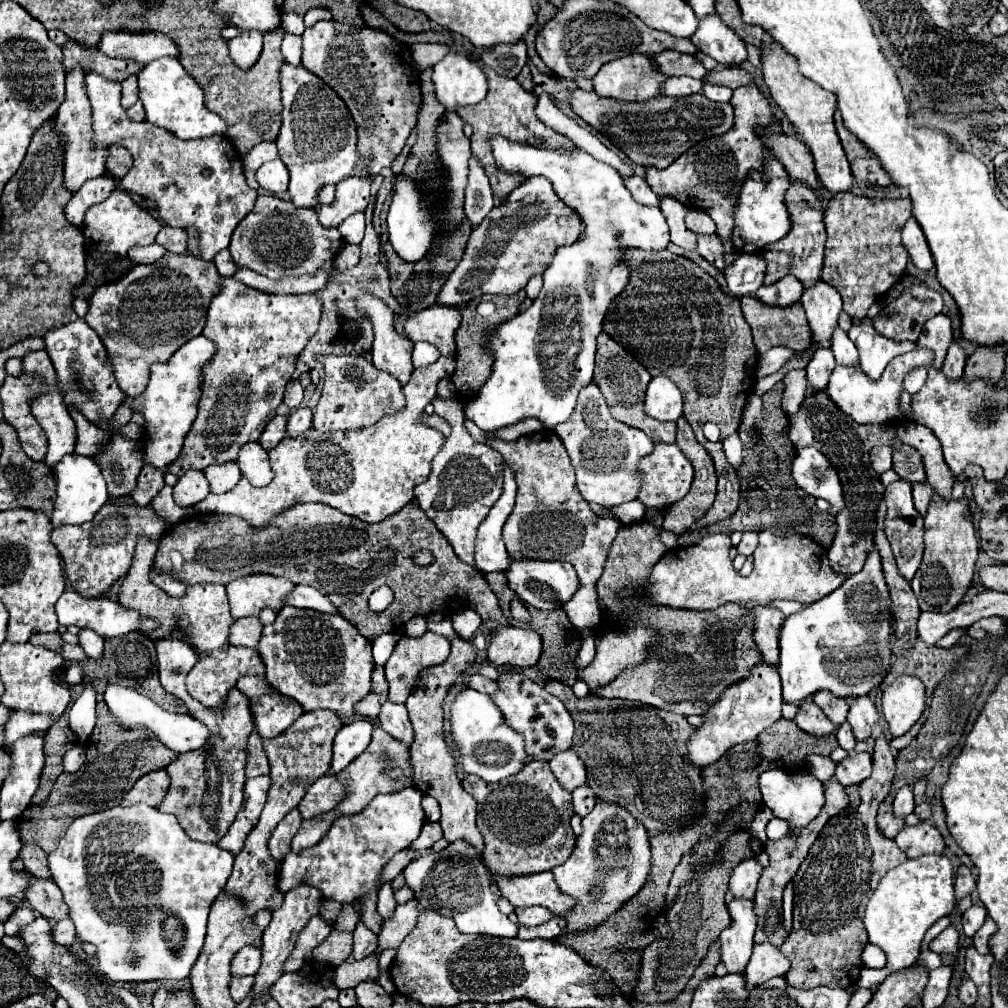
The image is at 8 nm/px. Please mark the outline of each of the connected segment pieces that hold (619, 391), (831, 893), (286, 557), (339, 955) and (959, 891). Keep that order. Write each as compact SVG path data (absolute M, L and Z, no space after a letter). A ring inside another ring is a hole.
M606 332L598 336L598 352L596 352L596 370L594 370L594 382L602 388L604 398L608 400L610 414L618 420L624 422L632 428L644 430L650 440L664 440L664 442L674 442L676 436L676 424L674 422L658 422L652 420L650 416L644 414L644 392L650 382L648 370L632 358L628 350L622 348L622 344L616 344Z
M886 734L876 738L872 762L872 776L860 784L860 808L852 814L840 812L828 820L792 880L796 892L794 926L780 950L792 962L786 982L800 990L818 986L852 988L858 982L862 950L868 944L862 922L864 908L884 874L906 860L896 842L884 838L876 826L878 806L888 796L896 770Z
M410 502L400 512L388 516L380 524L366 524L354 516L346 516L332 506L324 504L296 504L276 514L266 526L250 528L246 520L240 516L216 516L216 514L198 514L188 522L182 522L170 528L160 540L160 548L154 560L154 566L162 572L176 576L186 584L230 584L240 576L250 576L252 572L266 572L272 576L282 576L292 584L308 584L314 586L320 594L324 594L332 604L336 604L338 612L356 624L358 632L374 640L382 632L402 630L402 626L414 616L428 616L430 612L444 612L452 616L456 610L474 608L482 620L494 620L498 626L508 626L494 592L490 590L484 576L474 566L468 566L458 560L448 540L434 526L430 518L420 510L416 502ZM418 550L436 550L436 562L432 566L416 566L412 556ZM378 586L390 586L394 590L394 602L382 610L372 612L368 608L368 598Z
M334 930L318 948L314 948L314 960L326 964L342 964L352 954L352 934Z
M960 864L956 870L956 898L960 900L960 898L972 894L974 888L976 888L976 880L972 878L970 870L964 864Z

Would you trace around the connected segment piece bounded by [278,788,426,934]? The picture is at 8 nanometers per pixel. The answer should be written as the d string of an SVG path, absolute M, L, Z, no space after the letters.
M402 788L400 792L378 794L362 812L352 816L338 816L326 836L310 850L290 852L280 866L278 888L286 894L290 888L310 884L322 892L326 900L340 904L360 902L360 920L378 934L382 928L382 916L376 912L380 874L388 860L408 848L424 826L424 810L420 806L422 792L416 788Z

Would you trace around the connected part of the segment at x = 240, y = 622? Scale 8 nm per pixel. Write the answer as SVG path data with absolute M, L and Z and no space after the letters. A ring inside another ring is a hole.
M258 616L236 618L230 626L230 644L232 646L258 648L260 634L262 634L262 624L260 624Z

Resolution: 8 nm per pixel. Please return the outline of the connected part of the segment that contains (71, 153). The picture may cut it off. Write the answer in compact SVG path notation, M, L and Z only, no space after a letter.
M80 66L72 68L66 74L66 100L58 108L52 128L62 138L62 146L64 146L64 186L72 194L76 194L78 188L82 188L82 184L86 180L98 178L98 176L108 172L106 170L108 148L92 144L92 110L88 106L88 96L86 96L86 88L84 88L84 70Z

